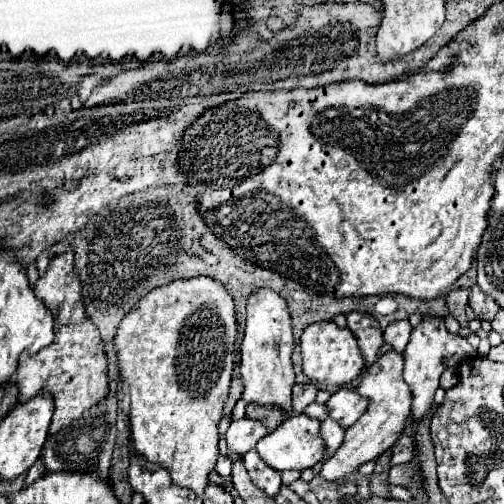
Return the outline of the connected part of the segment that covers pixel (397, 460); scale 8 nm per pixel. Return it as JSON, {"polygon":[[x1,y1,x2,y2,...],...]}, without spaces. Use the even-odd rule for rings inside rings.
{"polygon":[[403,432,403,436,399,438,399,442,393,446,391,464,405,464,405,462,411,462,411,460,413,460,413,450,415,450,413,436,409,436,409,432]]}

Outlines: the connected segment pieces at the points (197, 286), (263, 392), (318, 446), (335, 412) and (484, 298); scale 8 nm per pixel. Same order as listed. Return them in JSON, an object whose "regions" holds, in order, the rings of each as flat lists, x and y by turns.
{"regions":[[[197,276,177,280,167,286,155,288,149,296,137,302,137,308,121,322,115,348,119,374,129,384,131,396,131,440,139,456,165,466,173,478,173,484,191,488,197,496,203,494,209,472,217,462,217,440,219,420,229,396,231,374,233,374,233,342,237,334,235,304,225,286,213,278]],[[259,288,249,296,247,302,247,324,245,324,245,338,241,346,241,376,245,384,243,400,255,402,261,406,279,406,287,414,293,414,291,406,291,388,295,384,293,372,293,328,289,306,285,298,281,298,271,288]],[[307,414,291,416,279,428,275,428,271,434,267,434,263,440,257,442,257,452,265,464,269,464,271,468,279,472,313,468,317,462,325,458,325,452,327,452,325,442,319,432,321,432,321,420,315,420]],[[349,388,337,390,327,402,329,416,345,428,353,426,355,420,361,418,367,406,369,406,369,400,365,400,363,396,359,396,355,390,349,390]],[[475,284,475,286,471,286,469,306,473,308,473,312,477,314,477,318,479,318,479,320,493,320,493,318,495,318,495,314,499,312,497,302,495,302,491,296,483,294,483,292,481,292,481,288,479,288,477,284]]]}

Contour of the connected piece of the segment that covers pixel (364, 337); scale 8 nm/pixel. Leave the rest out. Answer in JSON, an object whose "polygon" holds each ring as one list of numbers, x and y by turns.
{"polygon":[[351,312,345,318,347,318,349,330,355,334,359,348,365,356,365,366,371,366,377,360,379,348,383,344,383,332,379,322,365,312]]}

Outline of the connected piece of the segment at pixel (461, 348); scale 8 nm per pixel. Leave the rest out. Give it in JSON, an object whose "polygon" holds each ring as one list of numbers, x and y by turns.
{"polygon":[[423,318,419,322,419,326,413,328,411,340,409,340,407,350,405,350,403,356,405,356,403,378,405,378,405,382,409,384,409,388,413,392,413,410,411,410,413,414,411,414,411,422,417,422,433,406,433,396,435,396,435,390,439,388,439,378,441,378,443,370,447,366,459,366,463,360,475,358,477,352,469,346,467,338,461,338,457,334,447,332,443,318]]}

